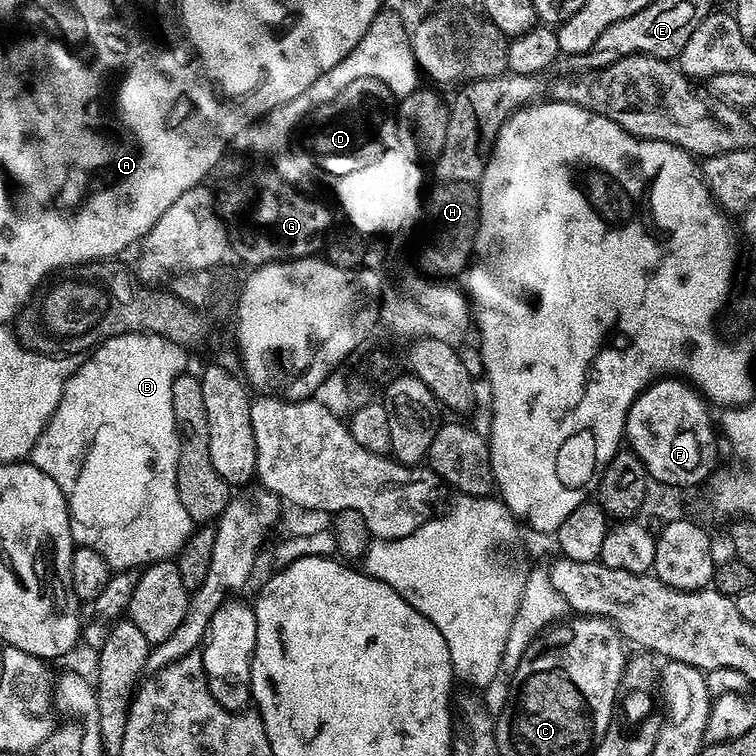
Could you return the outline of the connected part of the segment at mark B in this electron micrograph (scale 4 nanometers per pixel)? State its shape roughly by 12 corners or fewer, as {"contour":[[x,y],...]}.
{"contour":[[108,336],[30,463],[113,570],[179,556],[183,344]]}

